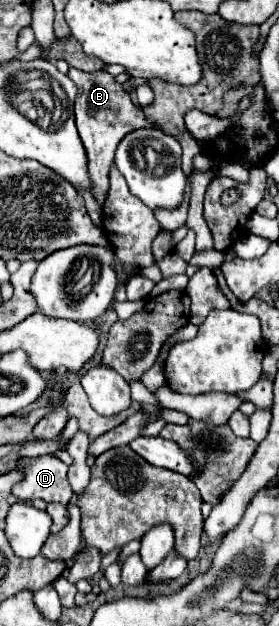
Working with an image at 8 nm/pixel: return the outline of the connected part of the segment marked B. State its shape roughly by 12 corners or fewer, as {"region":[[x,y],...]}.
{"region":[[70,67],[76,127],[102,207],[118,143],[146,121],[112,75]]}

